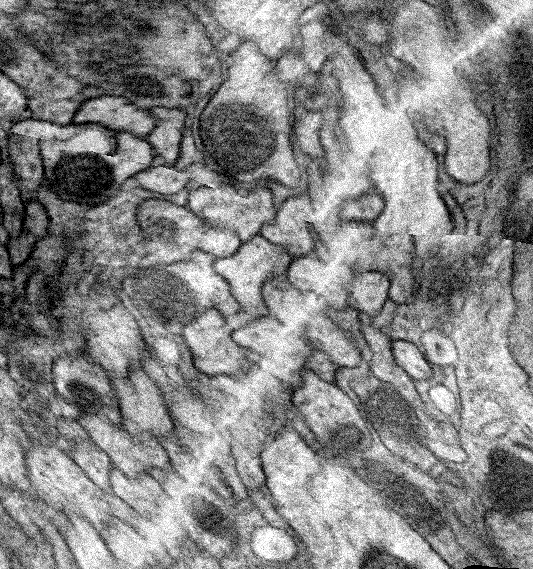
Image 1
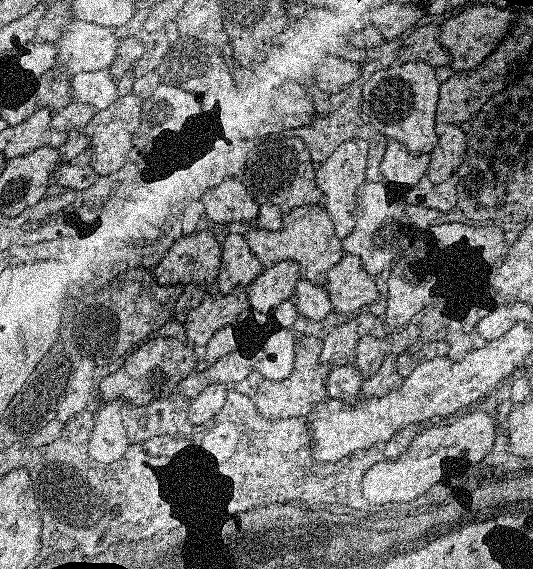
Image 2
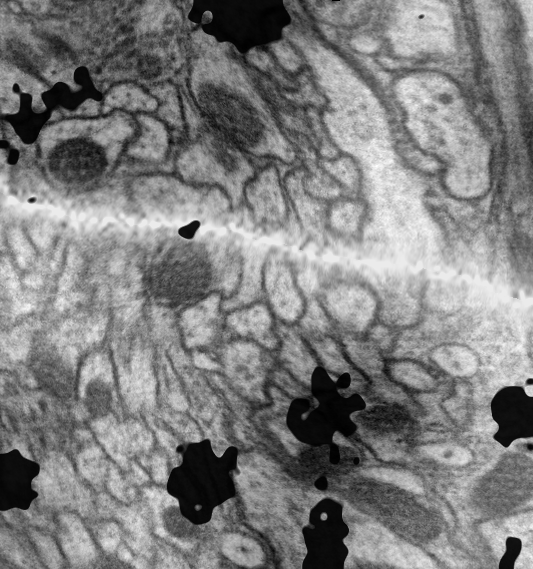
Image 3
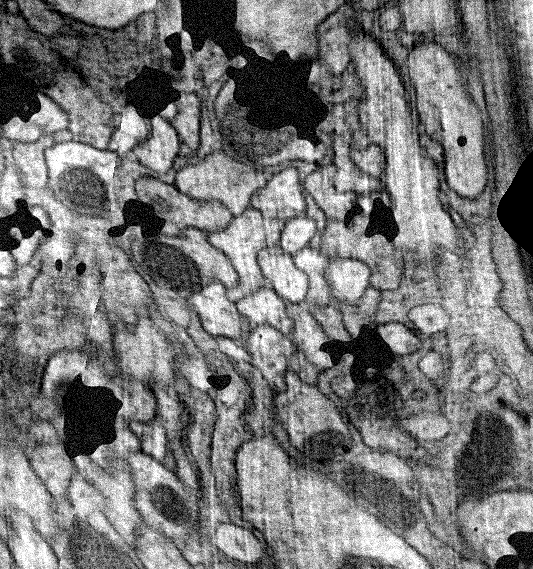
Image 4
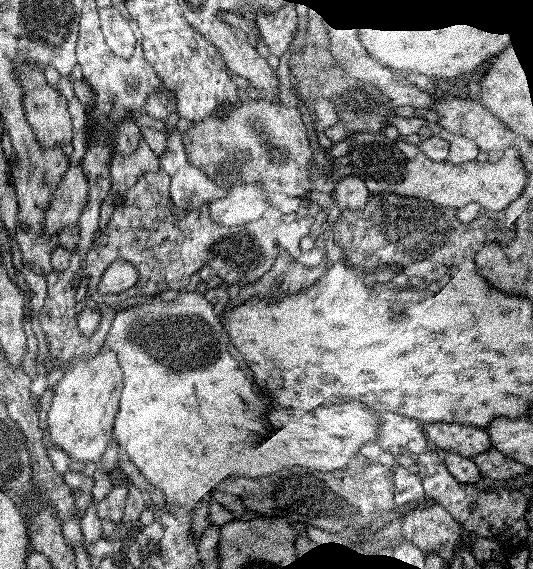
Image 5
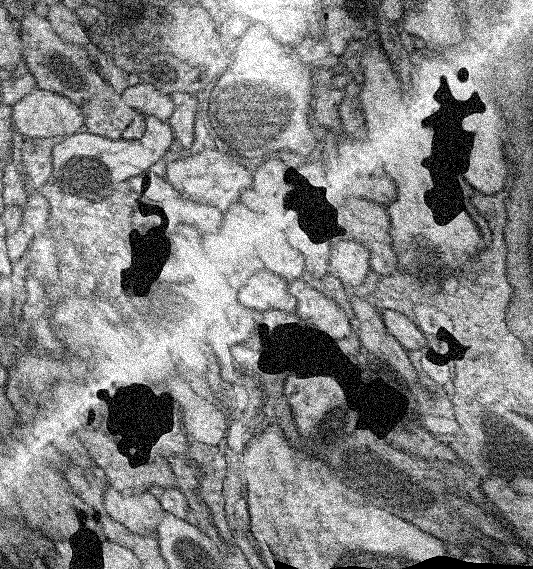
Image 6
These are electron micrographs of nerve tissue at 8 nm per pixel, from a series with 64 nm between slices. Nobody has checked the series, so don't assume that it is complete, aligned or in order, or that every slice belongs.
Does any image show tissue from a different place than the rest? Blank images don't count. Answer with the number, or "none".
5

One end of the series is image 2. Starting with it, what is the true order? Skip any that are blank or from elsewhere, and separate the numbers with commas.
2, 3, 4, 1, 6

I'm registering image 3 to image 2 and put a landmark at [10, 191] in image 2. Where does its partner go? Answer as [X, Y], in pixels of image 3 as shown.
[173, 525]

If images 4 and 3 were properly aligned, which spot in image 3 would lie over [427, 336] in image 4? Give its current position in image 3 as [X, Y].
[450, 380]

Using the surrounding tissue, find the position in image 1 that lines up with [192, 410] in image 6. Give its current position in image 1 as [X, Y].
[171, 395]

